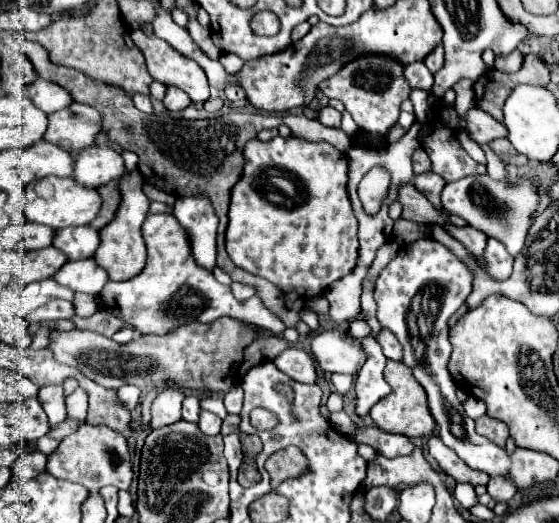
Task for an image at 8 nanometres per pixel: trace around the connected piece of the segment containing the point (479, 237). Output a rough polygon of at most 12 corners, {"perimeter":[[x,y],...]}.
{"perimeter":[[446,227],[484,265],[486,235],[472,227]]}

